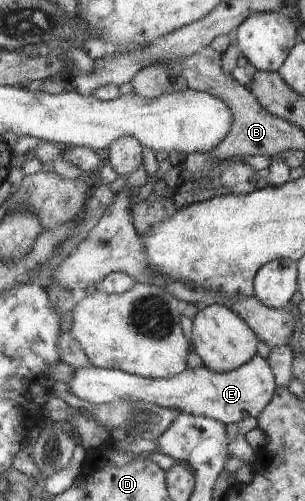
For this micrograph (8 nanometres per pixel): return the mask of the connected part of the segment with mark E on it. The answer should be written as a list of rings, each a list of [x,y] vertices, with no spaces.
[[[258,355],[251,358],[250,362],[243,364],[240,368],[227,373],[215,373],[200,366],[196,369],[187,368],[184,372],[169,379],[145,379],[118,369],[90,365],[85,366],[85,368],[74,369],[73,378],[67,382],[66,386],[78,400],[86,401],[91,405],[103,405],[123,400],[142,401],[167,409],[176,409],[179,413],[186,413],[187,415],[203,416],[218,421],[224,426],[239,423],[245,417],[257,419],[263,408],[271,401],[276,388],[274,377],[266,360]]]

